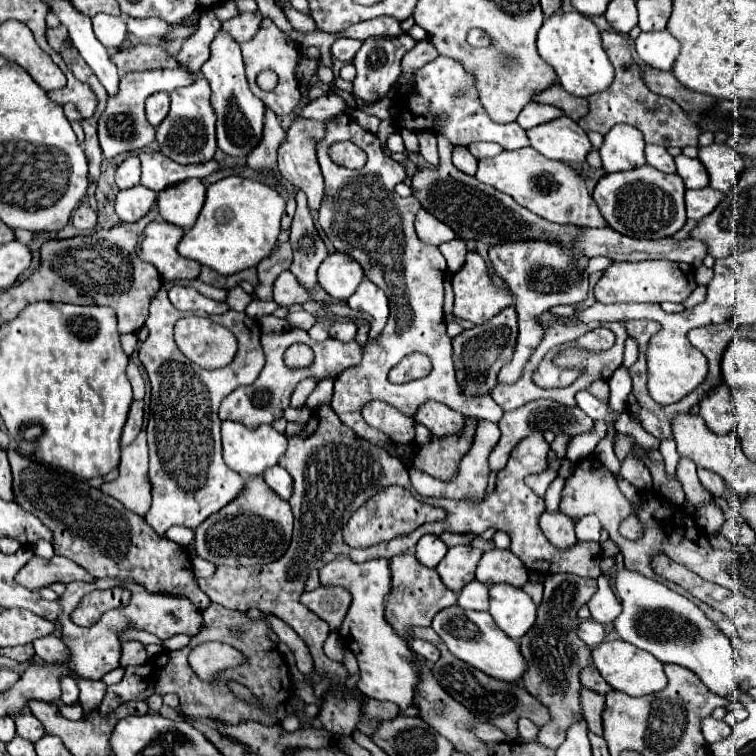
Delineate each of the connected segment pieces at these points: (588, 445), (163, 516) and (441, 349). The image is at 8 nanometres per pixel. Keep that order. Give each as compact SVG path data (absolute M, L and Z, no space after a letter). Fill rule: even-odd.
M596 420L594 422L594 428L590 432L584 432L584 434L574 436L570 440L570 444L568 444L568 452L566 452L568 460L578 462L578 460L584 460L584 458L592 456L594 454L594 448L598 446L598 442L608 434L608 426L610 424L604 422L604 420Z
M164 288L154 296L150 304L150 316L146 328L150 336L142 342L138 358L148 372L152 384L152 402L148 418L148 446L150 446L150 482L152 482L152 506L144 520L164 536L172 526L198 528L210 514L234 500L244 488L244 478L230 470L222 460L220 444L220 402L238 386L252 384L264 368L264 352L260 346L260 324L248 318L244 312L228 310L226 314L208 316L212 322L234 328L238 340L238 352L234 360L220 370L202 370L192 364L174 344L174 322L188 316L188 312L176 310L168 300Z
M338 118L326 124L326 136L318 140L316 156L326 182L324 200L318 212L318 224L322 226L334 248L358 260L366 278L380 286L390 300L390 318L380 338L364 346L364 358L360 366L348 368L336 378L332 410L336 410L340 420L354 428L356 434L378 446L390 440L382 436L382 432L366 428L362 420L362 408L366 402L372 400L386 402L396 410L404 412L406 416L412 416L424 400L432 398L438 402L446 402L446 406L464 416L486 418L498 424L504 410L492 400L492 396L478 396L466 400L466 396L462 396L456 384L452 344L444 324L446 260L438 248L426 246L418 240L414 232L414 218L420 210L420 202L414 198L400 198L394 192L394 186L406 178L404 166L382 152L376 134L362 130L356 122L342 124L338 122ZM338 140L350 140L366 152L368 160L362 170L340 168L330 160L328 146ZM412 352L426 354L432 360L430 374L408 384L392 384L388 380L388 372L394 368L394 364L398 364L404 356Z

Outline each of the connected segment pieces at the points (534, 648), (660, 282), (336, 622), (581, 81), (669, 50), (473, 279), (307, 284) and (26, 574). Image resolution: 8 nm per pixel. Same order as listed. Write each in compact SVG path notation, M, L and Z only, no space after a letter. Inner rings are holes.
M550 574L544 582L544 600L538 606L536 624L520 638L522 656L528 660L528 672L524 674L524 688L550 708L552 722L540 728L536 742L544 748L556 750L566 740L568 724L580 714L580 668L590 660L588 646L576 636L576 612L596 592L596 580L580 578L576 574ZM550 624L550 634L540 634L540 628Z
M660 260L660 264L642 262L614 262L604 270L604 278L594 286L594 296L602 304L614 302L684 302L696 286L690 286L686 274L676 262Z
M318 586L312 592L304 592L300 598L314 614L318 614L332 632L340 630L340 624L352 602L352 594L338 586Z
M558 12L544 20L538 32L538 54L550 64L562 88L574 96L590 96L606 90L614 80L614 68L602 48L600 30L580 12Z
M668 30L642 32L634 46L638 58L656 70L670 70L680 52L680 42Z
M468 252L466 264L452 276L452 286L454 286L454 310L452 312L456 318L470 320L474 324L484 324L486 320L494 318L504 308L512 306L510 292L504 288L498 288L490 282L488 266L478 252Z
M294 190L292 196L296 198L298 208L290 226L290 246L294 250L294 262L290 266L290 272L306 290L310 290L312 286L316 286L316 270L328 256L328 250L320 236L316 238L316 228L312 222L312 214L306 206L304 192Z
M34 556L18 574L16 574L16 584L28 588L28 590L40 590L44 586L50 586L54 582L94 582L94 578L76 562L64 558L64 556L54 556L50 560L44 560L40 556Z

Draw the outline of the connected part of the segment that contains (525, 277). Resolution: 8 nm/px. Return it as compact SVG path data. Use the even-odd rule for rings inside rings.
M526 240L520 244L498 244L492 246L490 262L498 278L502 278L516 298L516 314L518 314L518 344L514 350L514 358L506 364L500 374L500 384L514 384L520 376L524 366L528 364L532 352L540 344L540 314L548 312L558 305L580 304L588 296L588 274L586 274L586 260L572 260L568 252L560 252L556 244L544 244L542 240Z

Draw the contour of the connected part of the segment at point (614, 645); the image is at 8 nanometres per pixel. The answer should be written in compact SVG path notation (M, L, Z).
M602 642L598 648L592 650L592 662L600 670L602 678L614 688L628 696L648 696L654 692L660 692L666 686L666 674L660 660L656 660L652 654L624 642Z

